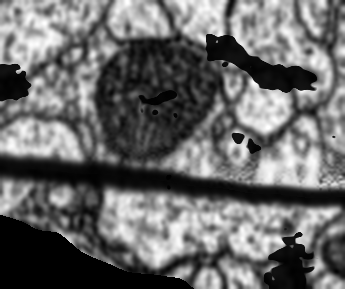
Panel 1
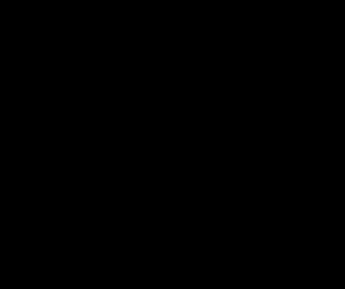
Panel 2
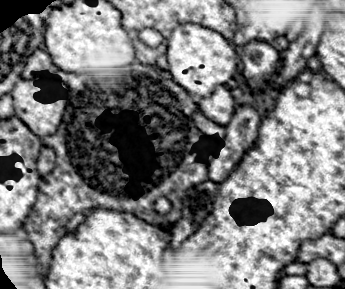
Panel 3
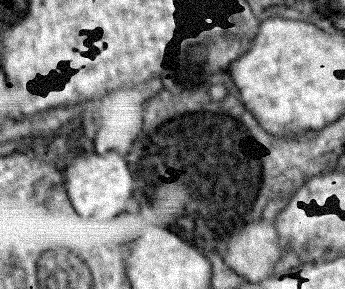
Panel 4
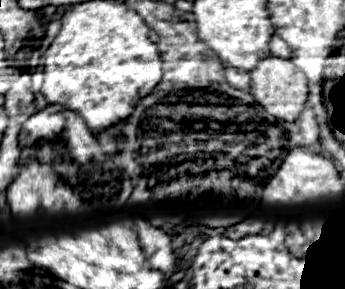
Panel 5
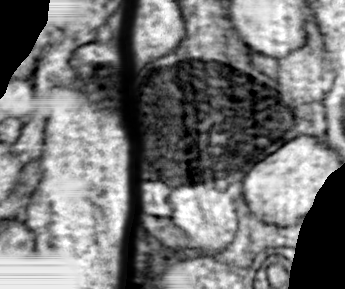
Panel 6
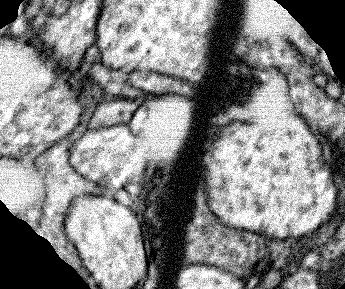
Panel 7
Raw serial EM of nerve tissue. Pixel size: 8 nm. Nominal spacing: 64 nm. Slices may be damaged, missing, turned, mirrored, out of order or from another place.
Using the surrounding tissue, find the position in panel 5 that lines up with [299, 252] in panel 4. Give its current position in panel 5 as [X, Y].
[274, 44]

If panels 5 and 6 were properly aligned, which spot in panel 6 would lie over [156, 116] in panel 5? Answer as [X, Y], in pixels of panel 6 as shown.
[163, 77]

